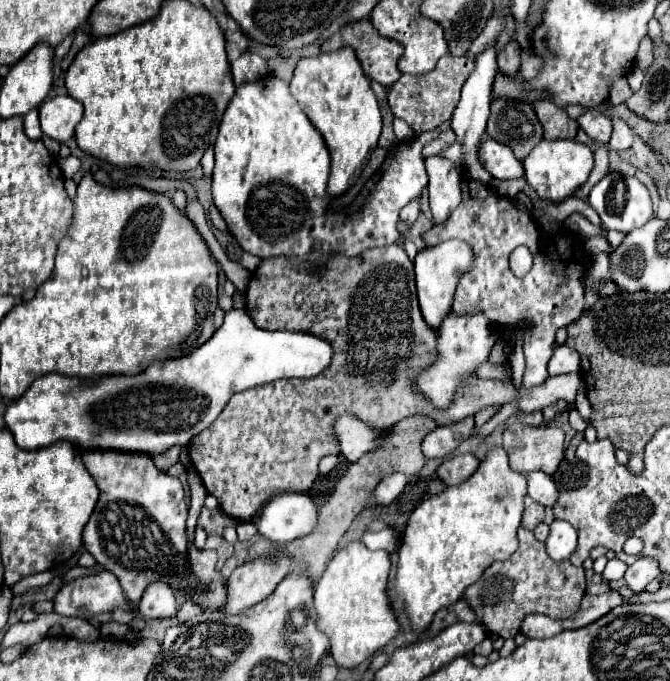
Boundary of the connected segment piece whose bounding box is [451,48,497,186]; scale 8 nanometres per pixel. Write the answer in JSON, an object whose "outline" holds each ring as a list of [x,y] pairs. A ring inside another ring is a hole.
{"outline":[[[489,48],[485,52],[481,52],[477,58],[475,58],[475,70],[473,74],[469,76],[469,80],[465,82],[463,90],[461,90],[461,100],[453,112],[453,118],[451,118],[451,128],[457,136],[457,142],[461,142],[463,146],[463,156],[465,156],[465,166],[469,170],[469,174],[487,184],[491,182],[491,174],[481,166],[479,162],[479,144],[481,144],[481,136],[485,134],[485,124],[487,124],[487,118],[489,118],[489,104],[491,104],[491,98],[493,98],[493,80],[495,80],[495,74],[497,74],[497,52],[495,48]],[[491,94],[491,98],[489,98]]]}

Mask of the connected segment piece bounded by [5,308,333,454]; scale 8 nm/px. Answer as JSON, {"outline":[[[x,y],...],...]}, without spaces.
{"outline":[[[229,310],[221,328],[197,350],[187,356],[153,362],[145,372],[135,376],[97,376],[77,378],[63,374],[45,374],[37,378],[31,388],[15,400],[7,412],[5,422],[13,432],[15,442],[23,450],[45,448],[57,440],[69,440],[81,450],[121,450],[121,452],[143,452],[159,454],[171,446],[187,446],[193,436],[203,432],[223,412],[225,404],[235,392],[255,388],[279,378],[313,378],[321,374],[333,358],[329,340],[307,332],[285,332],[285,330],[263,330],[257,328],[245,310]]]}

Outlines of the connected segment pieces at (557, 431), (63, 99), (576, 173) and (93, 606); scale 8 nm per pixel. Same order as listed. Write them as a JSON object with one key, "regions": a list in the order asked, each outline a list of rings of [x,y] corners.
{"regions":[[[[511,424],[503,434],[503,448],[511,458],[511,470],[529,474],[541,470],[553,474],[565,454],[565,432],[559,426]]],[[[55,96],[41,104],[39,118],[43,134],[57,142],[67,142],[83,118],[83,106],[71,96]]],[[[541,140],[531,154],[523,160],[527,184],[539,194],[541,200],[563,202],[569,198],[581,184],[587,182],[593,170],[593,152],[589,146],[577,140]]],[[[99,572],[93,576],[77,578],[67,582],[53,598],[55,612],[61,616],[91,618],[101,612],[111,612],[115,608],[131,610],[133,606],[125,600],[123,590],[111,572]]]]}

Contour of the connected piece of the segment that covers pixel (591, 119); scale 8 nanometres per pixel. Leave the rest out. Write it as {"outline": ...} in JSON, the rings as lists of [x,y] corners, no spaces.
{"outline":[[[587,110],[585,114],[579,116],[577,124],[585,130],[585,134],[601,144],[607,144],[611,138],[611,120],[607,116],[603,116],[599,110]]]}

